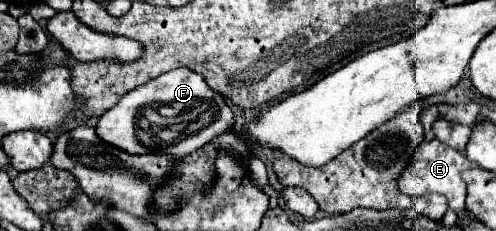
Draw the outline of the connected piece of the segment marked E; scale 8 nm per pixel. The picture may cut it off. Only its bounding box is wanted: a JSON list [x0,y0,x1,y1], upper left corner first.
[399,139,477,213]

